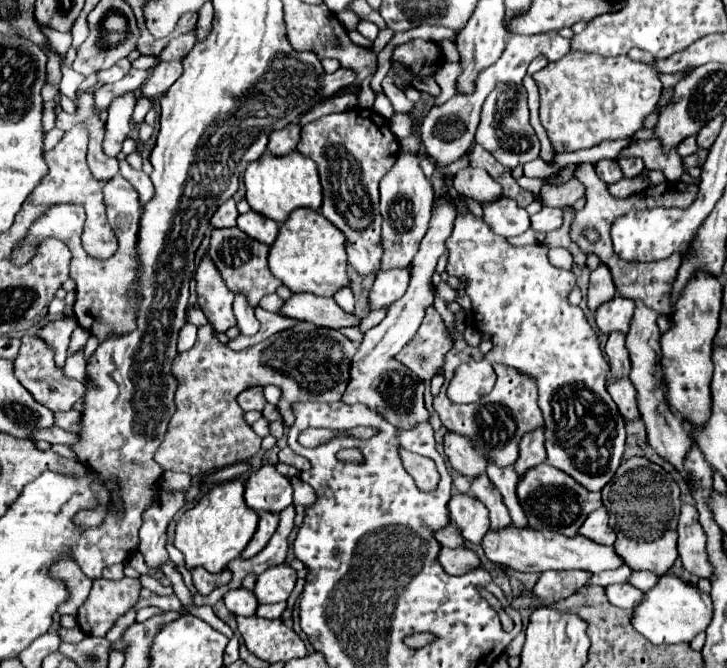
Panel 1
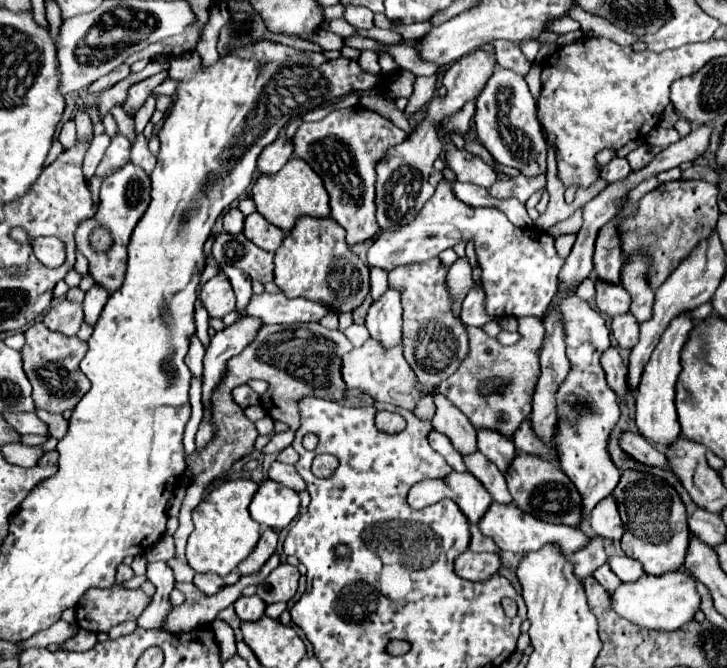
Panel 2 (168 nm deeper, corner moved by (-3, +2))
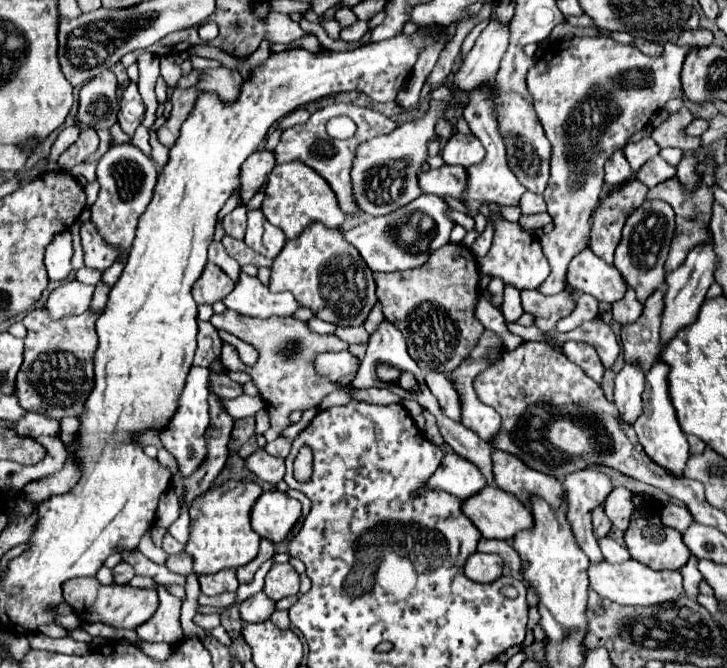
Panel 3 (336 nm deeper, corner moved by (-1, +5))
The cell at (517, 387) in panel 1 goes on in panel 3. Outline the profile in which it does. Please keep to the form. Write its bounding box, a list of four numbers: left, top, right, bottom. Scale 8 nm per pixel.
[520,289,576,333]

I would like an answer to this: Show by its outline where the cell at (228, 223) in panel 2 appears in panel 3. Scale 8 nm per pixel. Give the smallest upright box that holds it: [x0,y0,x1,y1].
[224,205,246,239]

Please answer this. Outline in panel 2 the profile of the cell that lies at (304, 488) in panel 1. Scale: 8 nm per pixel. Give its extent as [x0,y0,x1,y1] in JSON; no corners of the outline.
[268,462,306,492]

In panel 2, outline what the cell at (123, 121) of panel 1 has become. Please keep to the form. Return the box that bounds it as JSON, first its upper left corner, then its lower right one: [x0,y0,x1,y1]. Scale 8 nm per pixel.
[96,134,130,176]

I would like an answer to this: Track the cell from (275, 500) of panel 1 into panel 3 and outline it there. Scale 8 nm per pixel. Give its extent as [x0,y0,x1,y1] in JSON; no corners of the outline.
[252,491,302,543]

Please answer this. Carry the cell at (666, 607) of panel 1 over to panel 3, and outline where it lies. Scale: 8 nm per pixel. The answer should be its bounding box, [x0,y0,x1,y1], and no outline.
[586,535,684,605]

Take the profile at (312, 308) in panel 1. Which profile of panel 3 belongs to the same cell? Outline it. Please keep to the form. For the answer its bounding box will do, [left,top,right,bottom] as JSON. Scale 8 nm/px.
[222,273,298,319]

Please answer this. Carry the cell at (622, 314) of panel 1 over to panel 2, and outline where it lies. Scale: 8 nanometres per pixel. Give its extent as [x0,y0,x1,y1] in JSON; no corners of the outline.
[596,280,630,318]

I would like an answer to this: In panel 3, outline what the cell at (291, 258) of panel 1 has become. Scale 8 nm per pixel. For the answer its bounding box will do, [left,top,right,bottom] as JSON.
[268,223,378,327]

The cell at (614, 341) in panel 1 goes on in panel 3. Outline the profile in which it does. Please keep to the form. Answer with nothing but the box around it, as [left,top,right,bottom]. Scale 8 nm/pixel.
[612,285,642,325]

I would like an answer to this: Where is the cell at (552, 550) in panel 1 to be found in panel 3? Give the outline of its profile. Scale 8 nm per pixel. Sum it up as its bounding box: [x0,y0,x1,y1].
[462,485,534,539]

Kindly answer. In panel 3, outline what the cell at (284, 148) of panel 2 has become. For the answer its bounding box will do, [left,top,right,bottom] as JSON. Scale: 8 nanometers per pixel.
[240,149,276,205]

